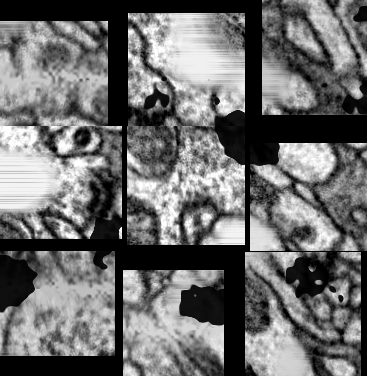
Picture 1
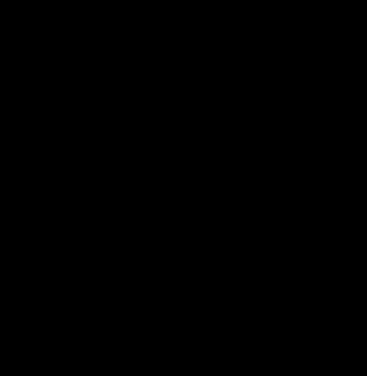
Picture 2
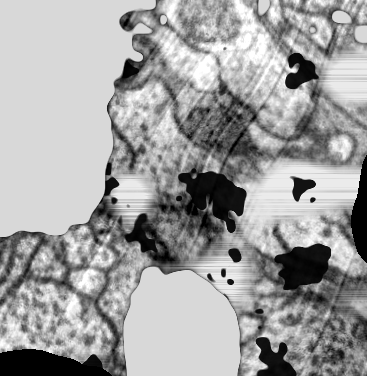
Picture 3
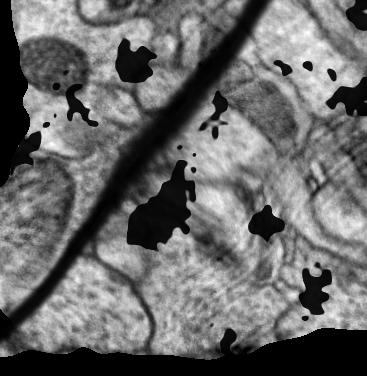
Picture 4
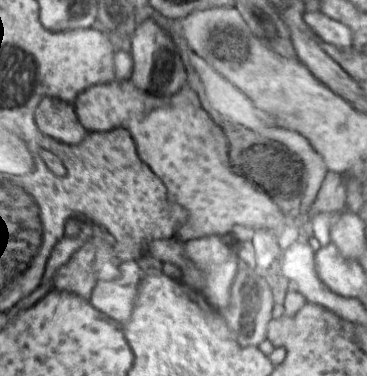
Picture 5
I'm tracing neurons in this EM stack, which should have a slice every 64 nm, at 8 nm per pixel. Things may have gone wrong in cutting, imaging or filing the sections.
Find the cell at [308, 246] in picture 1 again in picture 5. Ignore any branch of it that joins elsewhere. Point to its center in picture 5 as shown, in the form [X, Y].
[347, 232]

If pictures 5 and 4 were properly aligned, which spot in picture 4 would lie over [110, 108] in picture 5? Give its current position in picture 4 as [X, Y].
[167, 85]

